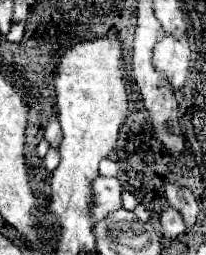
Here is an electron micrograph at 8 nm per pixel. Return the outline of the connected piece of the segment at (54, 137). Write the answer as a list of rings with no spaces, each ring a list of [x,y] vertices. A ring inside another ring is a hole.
[[[57,117],[49,119],[47,129],[45,129],[45,139],[51,143],[51,147],[59,147],[59,143],[63,139],[63,133],[61,133],[61,125],[57,123]]]

